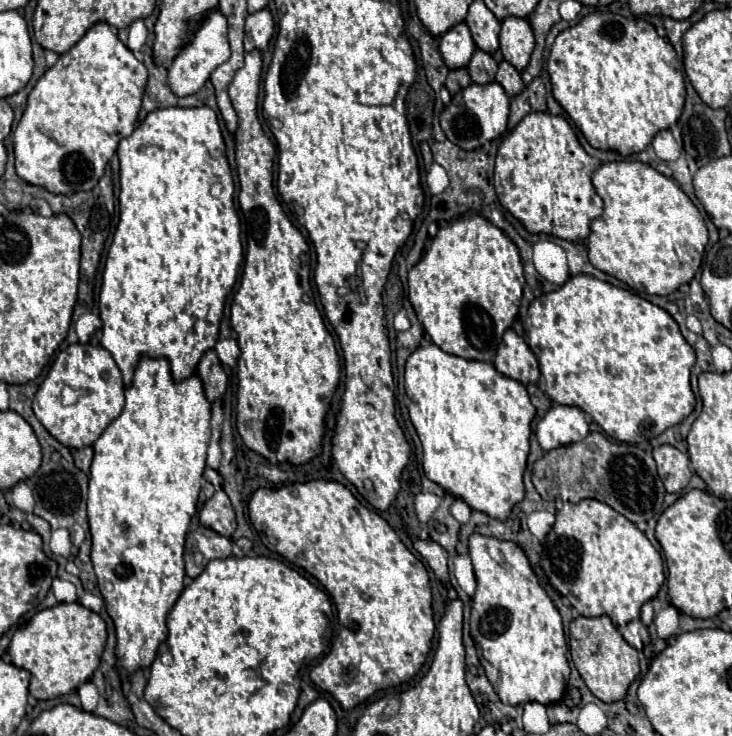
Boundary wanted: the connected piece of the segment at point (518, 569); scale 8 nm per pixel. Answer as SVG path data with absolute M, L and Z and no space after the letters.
M472 534L470 558L478 582L472 598L470 630L478 660L484 666L494 692L510 706L520 706L524 702L548 706L560 702L570 676L566 658L568 644L562 618L546 590L540 586L526 554L512 542Z

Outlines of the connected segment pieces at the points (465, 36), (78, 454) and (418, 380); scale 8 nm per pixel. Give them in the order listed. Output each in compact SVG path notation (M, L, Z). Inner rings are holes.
M464 22L454 26L452 30L448 30L440 38L440 54L444 58L444 64L450 70L466 68L472 54L474 54L474 50L476 50L474 40L472 40L470 30L468 30L468 26Z
M92 446L80 448L80 450L74 450L72 454L74 454L74 464L76 464L80 470L84 470L85 473L89 473L93 459Z
M420 346L406 362L404 374L406 396L410 398L408 412L410 420L422 442L422 466L428 480L436 482L442 490L468 502L472 510L484 512L494 520L506 522L512 508L524 500L526 488L522 482L526 460L528 460L528 440L532 434L534 406L530 404L526 386L506 378L496 372L492 364L464 360L442 352L438 346Z

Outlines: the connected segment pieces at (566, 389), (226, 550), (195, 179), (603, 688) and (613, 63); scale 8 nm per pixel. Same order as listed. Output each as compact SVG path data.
M586 274L572 276L556 292L544 294L544 296L536 298L530 304L528 316L526 316L526 322L524 322L524 330L526 330L526 342L532 348L532 352L536 354L536 358L538 358L540 372L542 372L542 378L544 378L544 392L550 396L550 400L556 402L556 404L562 404L562 406L580 406L580 410L584 410L604 430L606 436L610 436L610 438L614 438L618 442L642 444L642 442L654 440L666 428L680 424L696 406L696 398L694 398L692 388L690 388L690 368L696 362L696 354L694 354L692 346L684 340L684 336L678 330L678 324L674 322L674 318L666 310L654 306L652 302L640 298L638 294L632 294L630 290L612 286L608 282L600 282L600 280L596 280L592 276L586 276Z
M200 526L186 538L184 562L186 562L186 574L190 578L198 578L210 560L230 556L232 556L232 540L216 534L214 530Z
M208 106L200 108L164 108L164 110L154 110L146 116L146 120L132 132L132 136L124 138L118 146L118 156L120 156L120 222L116 228L116 234L112 238L108 256L106 256L106 268L104 268L104 280L102 280L102 290L100 290L100 318L102 318L102 338L100 346L106 348L112 358L116 360L124 386L132 386L134 370L142 358L166 358L172 370L174 382L182 382L190 376L196 374L196 366L200 358L214 348L218 342L218 330L220 330L220 318L224 310L224 302L228 292L232 290L238 268L242 264L244 252L242 252L242 242L240 242L240 220L238 212L234 208L234 180L230 174L230 166L226 160L224 152L224 140L220 132L218 118L214 110Z
M608 616L576 618L570 624L570 654L588 690L606 704L622 700L628 692L628 686L640 674L638 652L632 646L628 646L628 642L624 642L622 634L616 630Z
M612 12L584 16L576 26L556 36L548 58L548 74L556 102L596 150L614 150L620 156L638 154L660 130L674 126L684 108L686 86L676 52L668 40L656 34L652 24L640 18L624 18Z

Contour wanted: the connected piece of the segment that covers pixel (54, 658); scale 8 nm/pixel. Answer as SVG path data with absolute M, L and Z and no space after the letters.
M72 602L72 604L56 604L52 608L46 608L46 610L40 610L38 614L34 614L34 618L24 628L16 630L16 634L12 636L8 654L10 654L14 666L24 668L32 674L30 694L36 700L52 700L52 698L78 690L80 684L84 684L92 678L94 670L100 664L104 646L106 646L106 622L92 610L80 606L78 602Z

